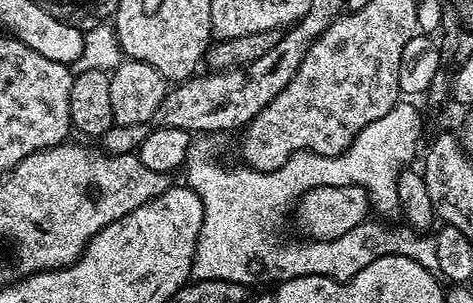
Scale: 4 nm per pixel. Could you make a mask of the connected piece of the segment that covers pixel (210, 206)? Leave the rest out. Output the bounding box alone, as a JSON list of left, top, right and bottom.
[185,101,423,287]

